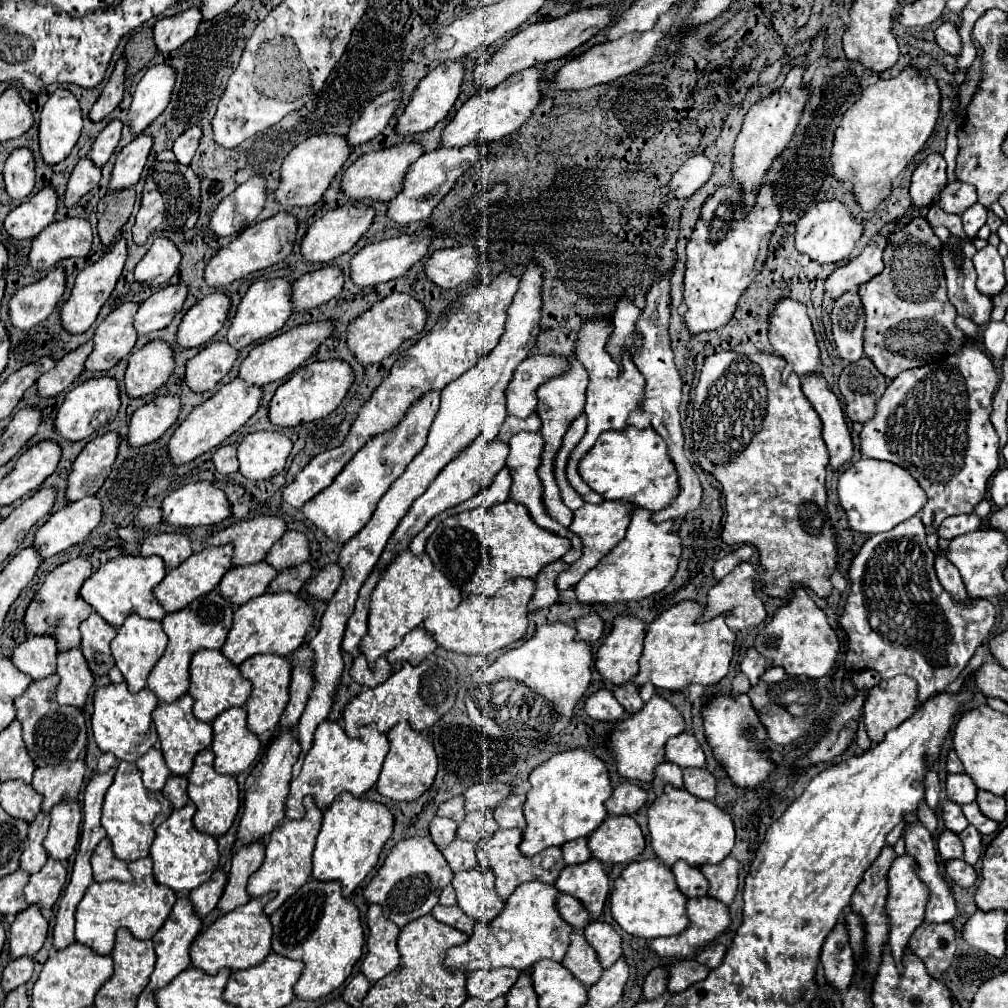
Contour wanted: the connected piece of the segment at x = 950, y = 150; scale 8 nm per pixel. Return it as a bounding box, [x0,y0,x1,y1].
[943,117,959,183]

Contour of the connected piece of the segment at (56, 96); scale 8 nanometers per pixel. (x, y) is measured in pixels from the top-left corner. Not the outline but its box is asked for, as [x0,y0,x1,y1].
[38,90,80,166]

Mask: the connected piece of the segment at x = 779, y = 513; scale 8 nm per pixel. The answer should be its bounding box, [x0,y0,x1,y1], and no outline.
[692,352,836,598]

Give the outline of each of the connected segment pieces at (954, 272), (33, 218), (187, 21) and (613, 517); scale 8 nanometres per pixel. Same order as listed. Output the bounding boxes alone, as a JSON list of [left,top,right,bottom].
[[940,234,992,324],[4,186,56,240],[154,8,202,54],[556,502,632,592]]

